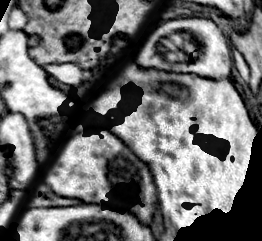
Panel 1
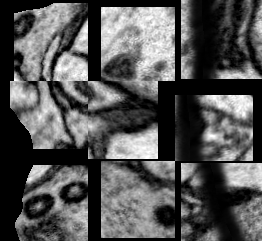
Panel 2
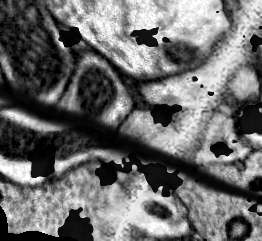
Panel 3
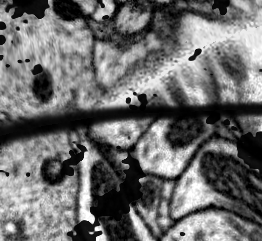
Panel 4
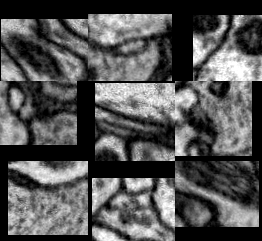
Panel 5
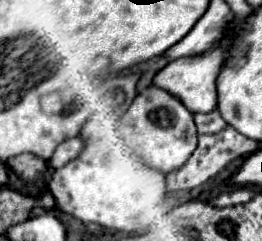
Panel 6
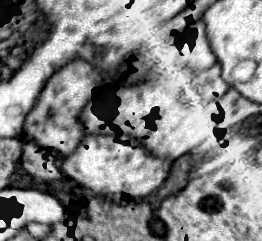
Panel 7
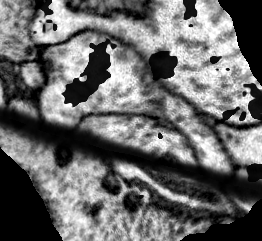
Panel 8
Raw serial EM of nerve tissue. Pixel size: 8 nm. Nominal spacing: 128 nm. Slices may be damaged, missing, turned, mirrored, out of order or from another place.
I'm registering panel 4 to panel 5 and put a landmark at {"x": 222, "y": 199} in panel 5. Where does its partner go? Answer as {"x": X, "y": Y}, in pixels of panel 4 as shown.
{"x": 159, "y": 46}

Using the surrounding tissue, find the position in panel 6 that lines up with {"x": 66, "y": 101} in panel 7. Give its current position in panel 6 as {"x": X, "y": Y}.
{"x": 57, "y": 134}

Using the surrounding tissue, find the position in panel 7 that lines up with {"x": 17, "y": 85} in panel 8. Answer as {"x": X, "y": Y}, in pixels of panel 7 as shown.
{"x": 28, "y": 177}

